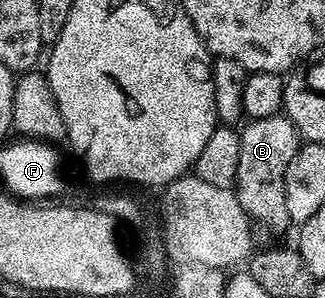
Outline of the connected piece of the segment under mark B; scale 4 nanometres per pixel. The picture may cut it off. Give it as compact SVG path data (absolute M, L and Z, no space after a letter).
M280 114L250 119L240 128L240 132L239 173L235 184L239 205L243 205L243 209L258 228L290 226L285 174L287 165L295 157L299 146L297 128L284 114Z

